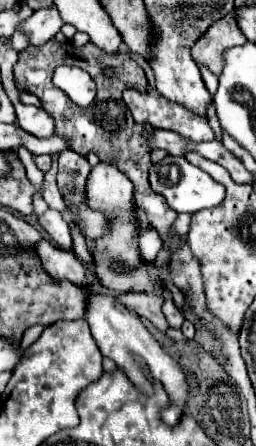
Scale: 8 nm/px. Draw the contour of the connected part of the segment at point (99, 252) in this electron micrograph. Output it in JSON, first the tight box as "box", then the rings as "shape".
{"box":[86,161,170,293],"shape":[[[100,161],[96,167],[92,167],[88,179],[86,179],[86,193],[92,209],[102,211],[110,223],[112,233],[98,239],[96,243],[90,243],[90,251],[94,255],[94,271],[102,287],[116,291],[116,293],[128,293],[128,291],[152,291],[160,289],[160,281],[168,277],[170,269],[158,269],[154,263],[144,263],[138,255],[138,221],[130,213],[132,199],[134,199],[134,187],[130,179],[112,163],[112,161]]]}

